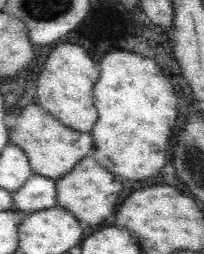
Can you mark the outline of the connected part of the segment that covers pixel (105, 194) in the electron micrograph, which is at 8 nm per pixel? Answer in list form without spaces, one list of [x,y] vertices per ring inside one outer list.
[[[89,154],[83,157],[67,174],[56,180],[56,201],[57,205],[69,210],[73,216],[81,221],[87,221],[87,225],[99,225],[109,217],[117,205],[119,193],[123,185],[119,179],[115,181],[115,176],[111,175]]]

